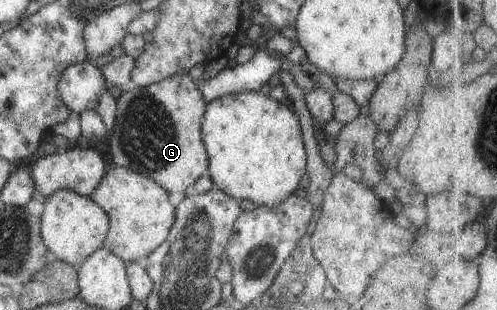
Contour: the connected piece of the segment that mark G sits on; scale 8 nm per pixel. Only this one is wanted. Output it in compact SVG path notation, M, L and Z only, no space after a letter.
M176 73L145 87L122 92L116 99L113 137L109 143L109 153L113 163L148 177L168 193L184 192L189 185L205 174L207 169L207 156L200 132L200 119L206 103L200 94L200 88L197 88L193 80L188 73Z

